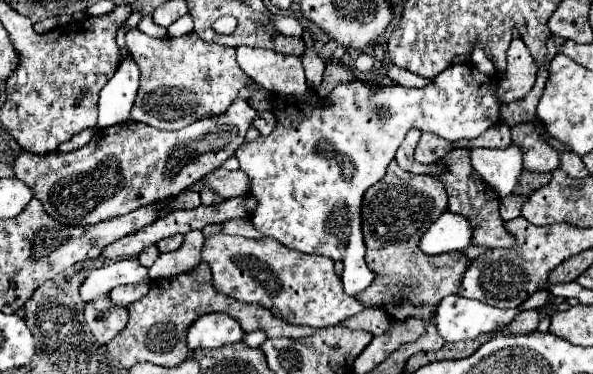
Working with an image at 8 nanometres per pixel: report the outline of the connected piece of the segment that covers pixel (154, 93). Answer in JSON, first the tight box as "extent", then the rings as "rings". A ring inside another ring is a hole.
{"extent":[126,29,250,129],"rings":[[[130,29],[126,33],[126,45],[132,57],[138,59],[142,69],[142,83],[138,89],[138,97],[134,101],[132,121],[142,121],[154,129],[182,129],[186,125],[192,125],[194,121],[222,115],[238,97],[238,91],[246,87],[250,81],[250,77],[246,77],[246,73],[242,73],[242,69],[238,67],[234,49],[202,41],[196,33],[190,33],[188,37],[180,37],[180,39],[170,39],[170,37],[154,39],[138,29]]]}

